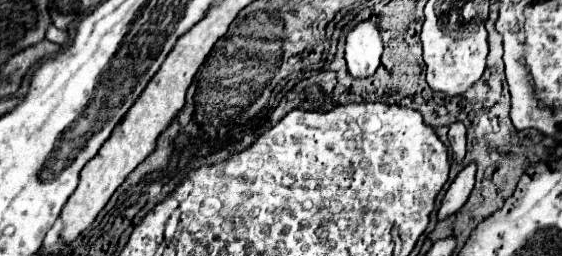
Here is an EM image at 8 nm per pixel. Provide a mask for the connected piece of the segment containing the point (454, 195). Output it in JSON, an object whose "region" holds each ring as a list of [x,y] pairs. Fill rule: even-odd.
{"region":[[[468,163],[456,175],[456,179],[452,181],[452,185],[448,187],[448,191],[446,191],[444,199],[442,199],[438,219],[446,219],[448,215],[456,213],[468,201],[468,195],[470,195],[472,187],[474,187],[474,175],[476,175],[476,163]]]}

